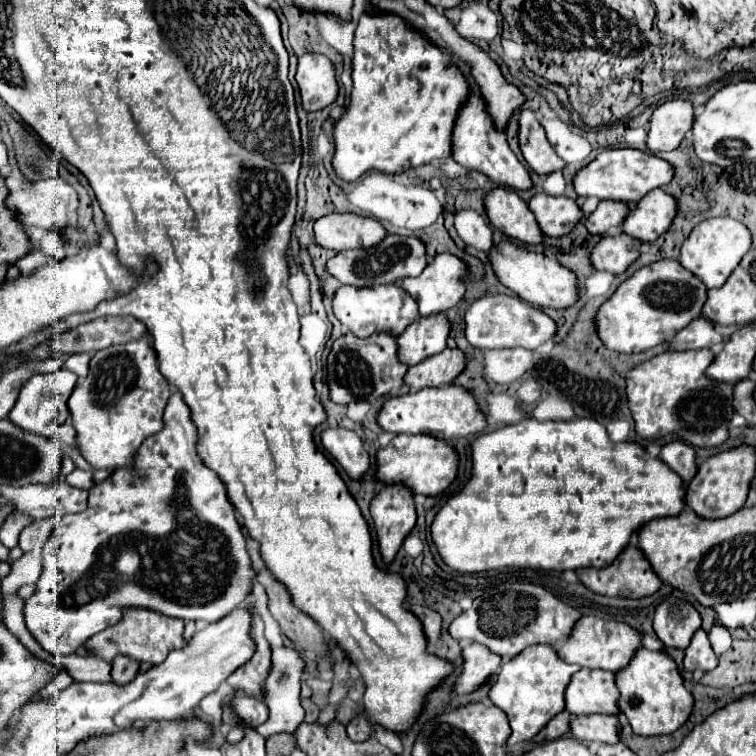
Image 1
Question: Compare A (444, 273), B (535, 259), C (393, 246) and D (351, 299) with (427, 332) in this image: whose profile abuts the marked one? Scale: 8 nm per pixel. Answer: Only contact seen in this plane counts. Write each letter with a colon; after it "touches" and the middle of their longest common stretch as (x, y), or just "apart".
A: touches (433, 313)
B: apart
C: apart
D: touches (407, 325)

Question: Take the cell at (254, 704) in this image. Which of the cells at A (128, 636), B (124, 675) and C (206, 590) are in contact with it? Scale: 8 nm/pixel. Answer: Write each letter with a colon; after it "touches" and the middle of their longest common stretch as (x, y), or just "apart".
A: apart
B: apart
C: apart

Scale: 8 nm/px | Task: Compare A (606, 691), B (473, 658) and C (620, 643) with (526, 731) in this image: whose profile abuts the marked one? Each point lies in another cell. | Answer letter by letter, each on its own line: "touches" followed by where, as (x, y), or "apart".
A: touches (567, 686)
B: touches (498, 672)
C: touches (565, 660)

